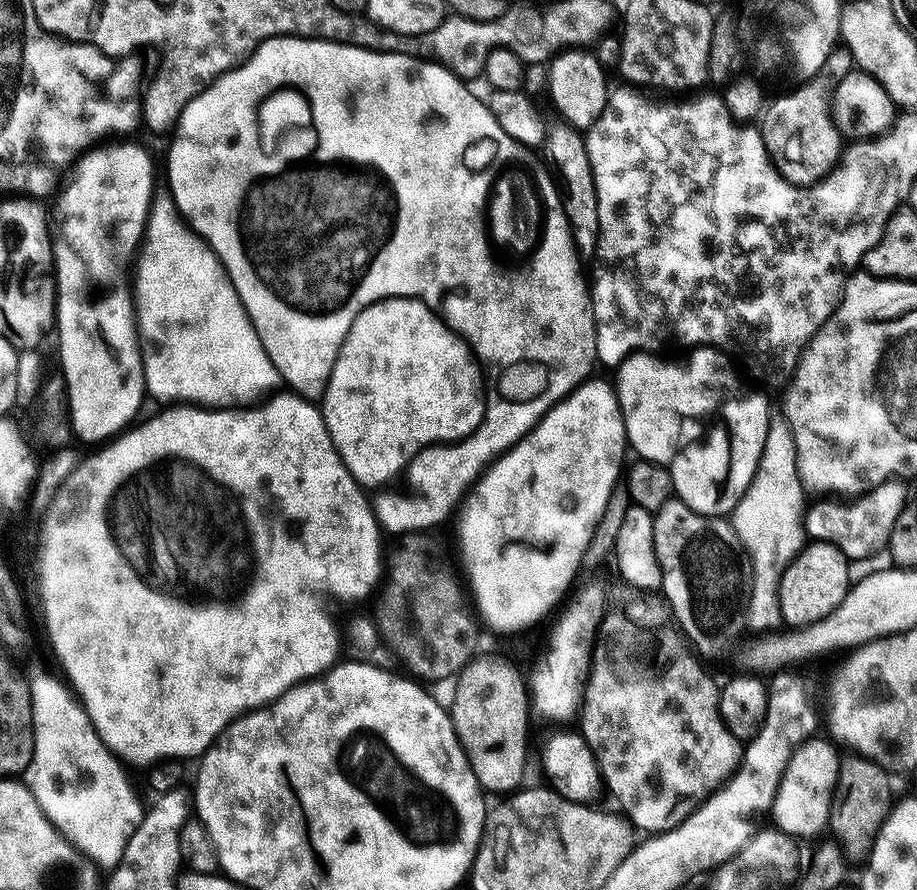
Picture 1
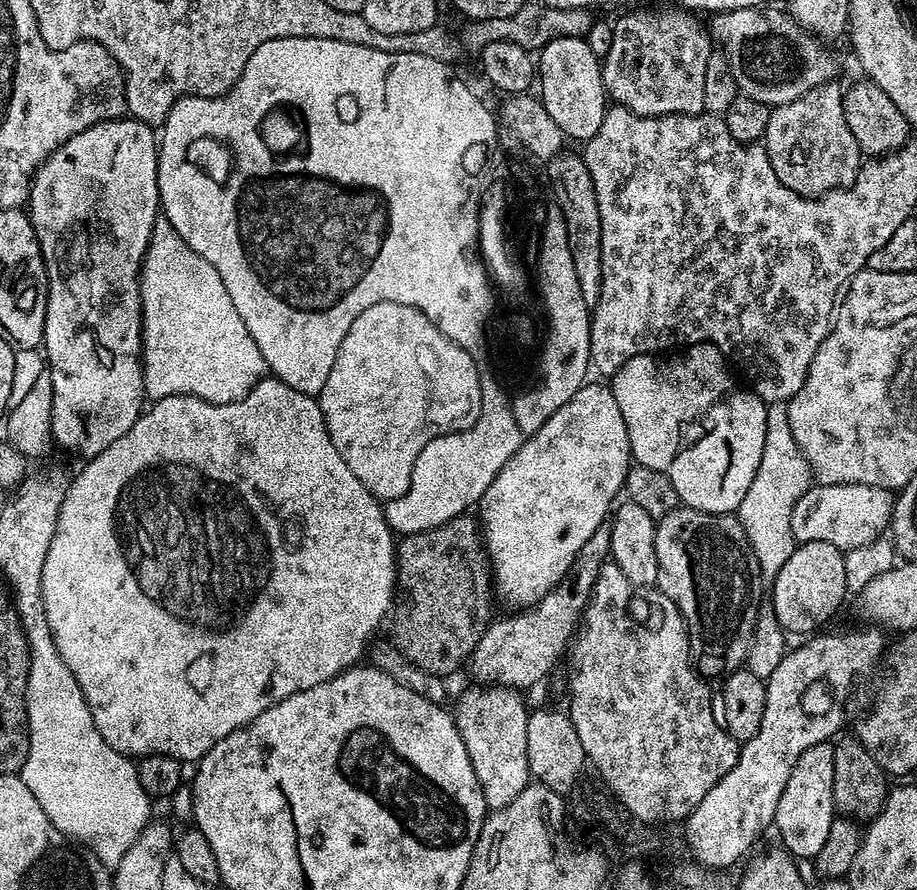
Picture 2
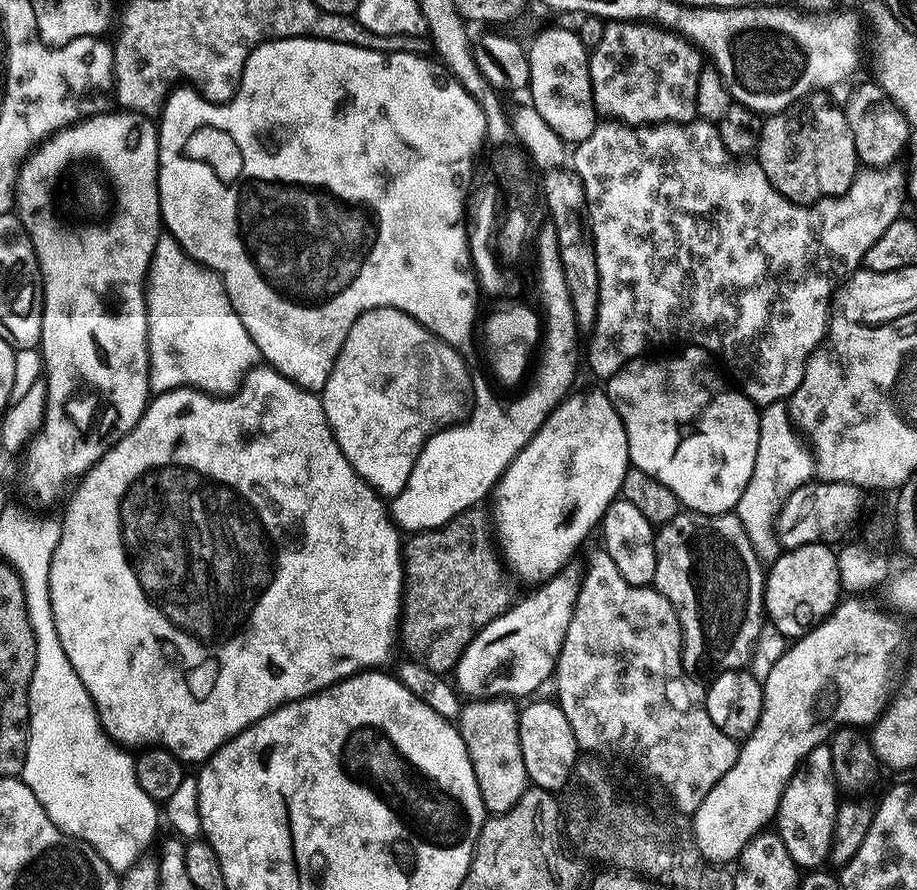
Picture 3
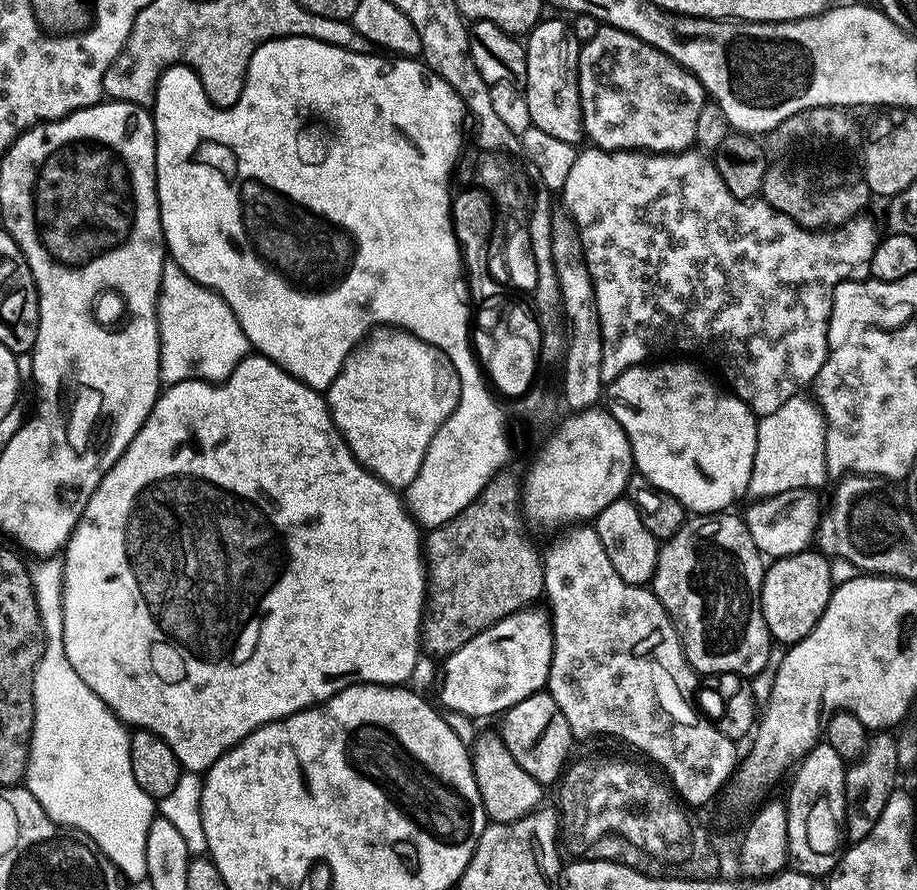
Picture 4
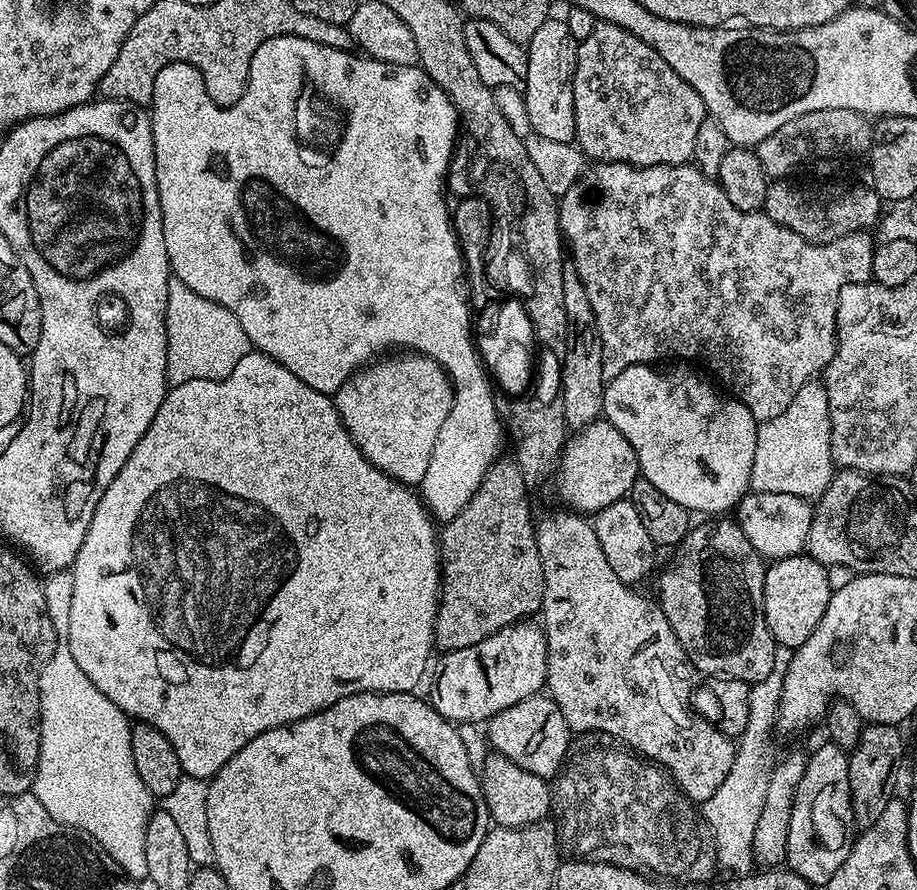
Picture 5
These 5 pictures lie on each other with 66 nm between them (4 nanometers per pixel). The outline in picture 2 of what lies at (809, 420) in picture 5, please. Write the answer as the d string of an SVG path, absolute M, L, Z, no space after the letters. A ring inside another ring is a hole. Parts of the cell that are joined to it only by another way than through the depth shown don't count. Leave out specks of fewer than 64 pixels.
M769 404L766 414L766 440L762 442L762 462L758 462L758 470L754 474L754 482L750 482L750 490L746 490L746 498L742 498L738 509L738 519L748 539L751 559L755 567L767 578L774 578L782 566L786 566L786 558L795 550L798 543L793 532L792 516L796 503L804 497L810 487L810 473L804 455L800 453L798 442L794 442L794 430L790 430L788 405Z

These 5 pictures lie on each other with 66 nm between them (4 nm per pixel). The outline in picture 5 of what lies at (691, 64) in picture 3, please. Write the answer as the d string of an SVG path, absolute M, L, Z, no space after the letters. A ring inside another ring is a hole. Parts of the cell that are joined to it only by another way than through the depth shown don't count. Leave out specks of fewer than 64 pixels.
M597 23L594 34L579 41L572 85L575 143L596 162L683 164L706 115L698 90L676 74L658 50L613 24Z

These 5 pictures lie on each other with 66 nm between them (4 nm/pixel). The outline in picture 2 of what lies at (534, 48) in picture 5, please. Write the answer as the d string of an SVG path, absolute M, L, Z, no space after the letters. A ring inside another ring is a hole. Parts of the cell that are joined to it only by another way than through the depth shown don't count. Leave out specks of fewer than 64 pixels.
M567 34L557 37L539 49L538 52L538 98L544 104L546 114L554 118L554 122L560 128L565 137L579 142L587 142L598 134L598 126L602 126L602 118L606 111L606 93L604 91L604 74L602 60L596 56L594 50L588 44L587 39Z

